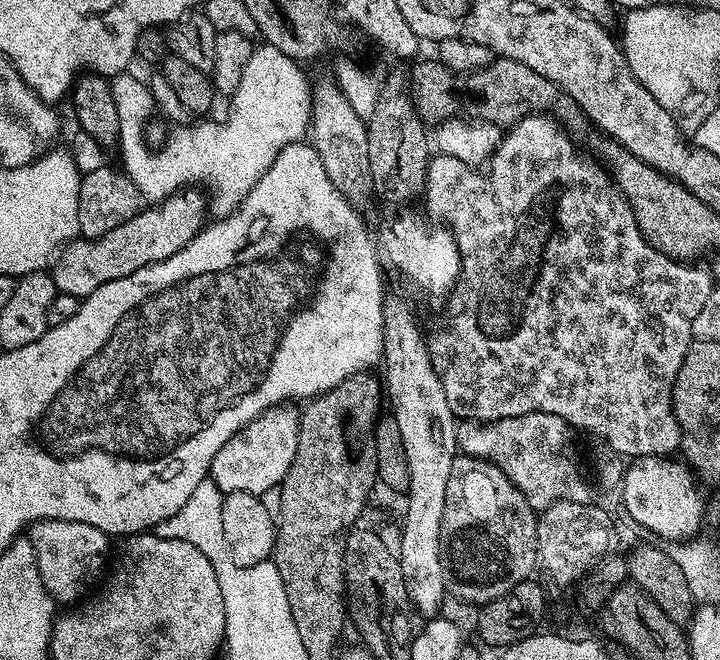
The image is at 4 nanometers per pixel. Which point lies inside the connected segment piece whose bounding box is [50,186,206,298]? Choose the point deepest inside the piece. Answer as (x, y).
(153, 234)

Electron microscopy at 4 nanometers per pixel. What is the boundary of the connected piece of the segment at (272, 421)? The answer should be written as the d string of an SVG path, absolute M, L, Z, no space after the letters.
M272 405L265 411L257 414L253 419L241 426L235 434L231 435L226 443L219 448L218 454L214 456L209 464L209 477L222 493L250 492L253 494L264 494L264 491L275 489L280 480L289 469L293 450L296 445L297 430L299 428L299 411L286 410L283 405Z

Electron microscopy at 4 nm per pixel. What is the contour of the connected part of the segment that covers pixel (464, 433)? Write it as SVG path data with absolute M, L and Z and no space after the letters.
M531 412L505 420L481 422L460 420L456 424L456 446L465 456L475 456L496 464L535 510L549 508L558 500L587 501L588 484L576 465L576 448L572 445L574 429L558 414Z

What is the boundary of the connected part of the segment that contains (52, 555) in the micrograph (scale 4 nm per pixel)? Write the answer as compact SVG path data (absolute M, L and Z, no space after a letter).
M37 520L27 529L26 539L32 546L42 586L56 602L60 602L60 600L76 602L81 599L80 591L84 588L84 579L103 562L104 551L110 544L110 538L105 532L77 520Z

